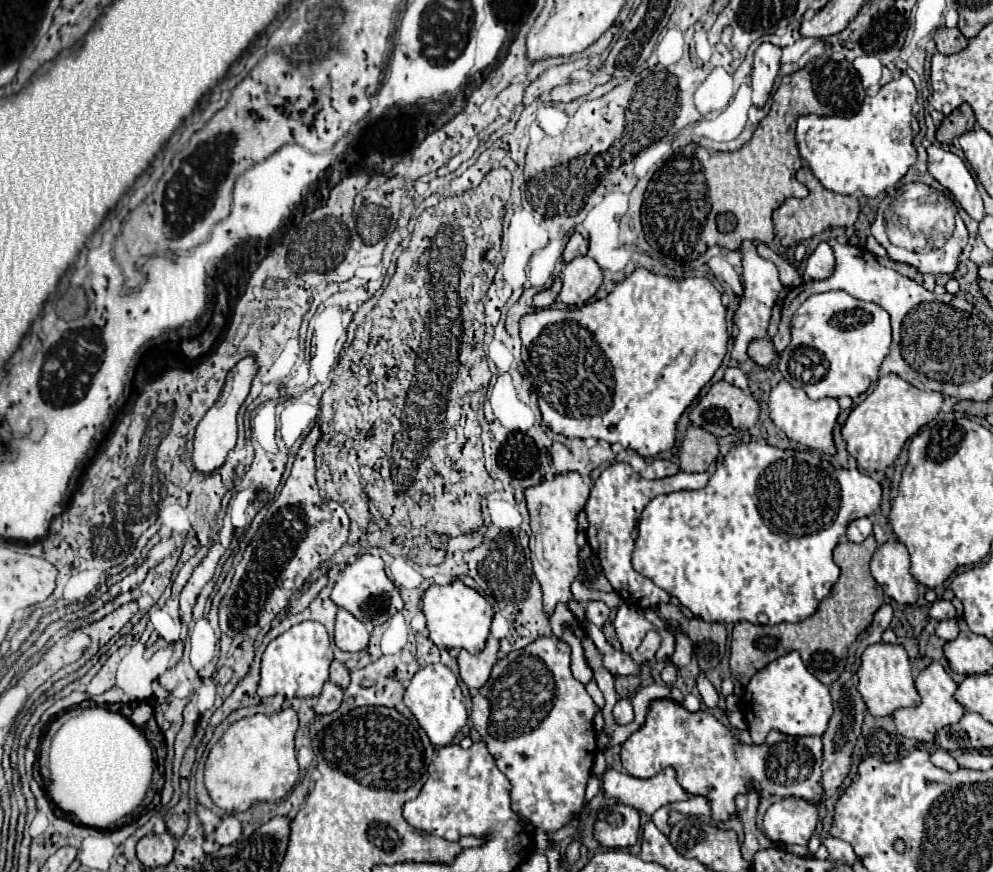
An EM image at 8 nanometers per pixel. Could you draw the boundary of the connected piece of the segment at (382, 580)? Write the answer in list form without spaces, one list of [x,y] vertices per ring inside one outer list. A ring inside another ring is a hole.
[[[361,555],[355,563],[349,563],[343,571],[339,581],[335,583],[333,591],[331,591],[331,601],[337,607],[347,609],[351,615],[355,615],[359,621],[367,623],[367,625],[383,625],[385,621],[389,621],[395,613],[399,613],[403,609],[403,601],[399,595],[399,589],[389,581],[389,577],[385,575],[383,569],[383,559],[375,557],[375,555]]]

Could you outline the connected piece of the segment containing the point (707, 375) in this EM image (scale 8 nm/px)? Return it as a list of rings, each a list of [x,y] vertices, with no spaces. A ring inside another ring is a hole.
[[[637,267],[603,299],[575,309],[537,309],[525,313],[521,317],[521,341],[529,353],[527,379],[537,393],[543,423],[553,433],[579,439],[595,437],[633,449],[641,457],[655,457],[673,447],[675,425],[681,413],[713,377],[727,353],[725,307],[721,293],[705,277],[671,279]],[[581,327],[591,335],[583,335]]]

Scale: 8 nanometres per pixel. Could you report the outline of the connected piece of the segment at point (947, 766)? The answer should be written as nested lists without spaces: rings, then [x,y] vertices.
[[[935,749],[935,751],[931,753],[931,761],[933,761],[937,767],[945,769],[945,771],[957,771],[957,769],[959,769],[957,761],[953,759],[953,755],[951,755],[949,751],[941,751],[941,749]]]

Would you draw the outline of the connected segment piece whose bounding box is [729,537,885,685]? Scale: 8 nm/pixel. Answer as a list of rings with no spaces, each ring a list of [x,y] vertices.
[[[875,537],[855,545],[851,541],[841,541],[835,551],[833,559],[841,569],[839,581],[833,585],[831,595],[827,595],[819,609],[805,621],[797,623],[777,623],[777,625],[751,625],[749,621],[739,621],[733,627],[731,639],[731,673],[735,679],[751,679],[759,669],[763,669],[773,659],[789,653],[799,651],[805,667],[825,685],[831,685],[839,679],[847,663],[847,649],[851,643],[863,633],[869,623],[873,621],[873,613],[885,601],[883,589],[879,589],[877,581],[871,577],[869,561],[877,549]]]

